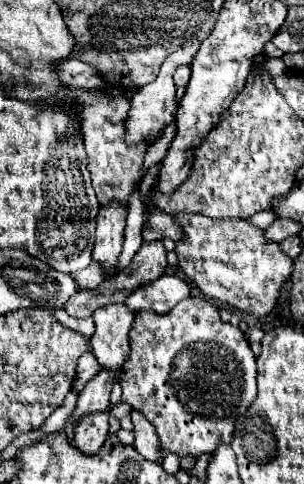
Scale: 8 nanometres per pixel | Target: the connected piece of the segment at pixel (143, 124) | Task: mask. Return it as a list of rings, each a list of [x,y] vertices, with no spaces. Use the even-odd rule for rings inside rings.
[[[189,42],[189,44],[185,44],[181,50],[173,52],[171,56],[167,56],[165,64],[161,66],[159,76],[157,76],[151,84],[147,84],[147,86],[135,90],[135,94],[131,96],[129,114],[127,114],[127,118],[125,118],[125,142],[127,142],[127,144],[131,144],[131,146],[137,146],[137,144],[149,146],[149,144],[157,142],[157,140],[163,136],[165,128],[175,120],[177,102],[175,102],[173,72],[175,72],[177,66],[183,66],[183,64],[189,66],[191,60],[193,60],[193,56],[195,56],[195,52],[197,52],[197,48],[199,48],[197,42]]]

